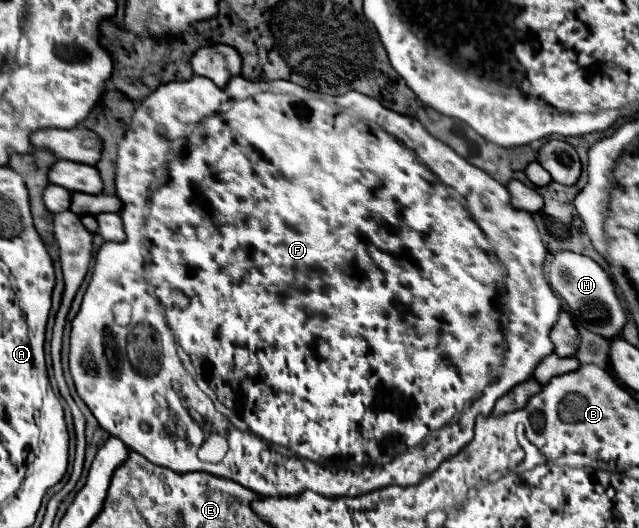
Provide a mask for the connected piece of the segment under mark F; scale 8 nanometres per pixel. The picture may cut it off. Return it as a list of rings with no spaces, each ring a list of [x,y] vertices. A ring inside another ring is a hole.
[[[194,75],[194,76],[193,76],[193,77],[192,77],[192,78],[191,78],[191,79],[190,79],[190,80],[188,80],[188,81],[187,81],[187,80],[185,80],[185,81],[181,81],[181,82],[179,82],[179,81],[175,81],[175,82],[171,82],[171,84],[161,84],[161,86],[159,86],[159,88],[157,88],[157,90],[155,90],[155,92],[153,92],[153,94],[149,94],[149,96],[147,96],[147,98],[145,98],[145,100],[143,100],[143,102],[141,102],[141,104],[139,104],[139,106],[137,106],[137,110],[135,110],[135,114],[133,114],[133,118],[131,118],[131,124],[129,124],[129,128],[127,128],[127,132],[125,132],[125,136],[123,136],[123,140],[121,140],[121,142],[119,142],[119,148],[117,148],[117,162],[115,162],[115,196],[117,196],[117,198],[119,198],[119,200],[121,200],[121,202],[123,202],[123,208],[121,208],[121,212],[119,212],[119,216],[120,216],[120,217],[121,217],[121,219],[122,219],[122,221],[123,221],[123,226],[124,226],[124,230],[125,230],[125,233],[126,233],[126,240],[123,240],[123,242],[105,242],[105,244],[103,244],[103,246],[101,246],[101,248],[99,248],[99,250],[97,250],[97,256],[95,256],[95,266],[93,266],[93,274],[91,274],[91,282],[89,282],[89,286],[87,286],[87,292],[85,292],[85,296],[83,296],[83,302],[81,302],[81,308],[79,308],[79,312],[77,312],[77,316],[75,316],[75,318],[73,318],[73,322],[71,322],[71,344],[69,344],[69,346],[71,346],[71,348],[69,348],[69,370],[71,370],[71,376],[73,376],[73,384],[75,384],[75,390],[77,390],[77,394],[79,394],[79,396],[81,396],[81,400],[83,400],[83,402],[85,402],[85,404],[87,404],[87,408],[89,408],[89,410],[91,410],[91,412],[93,412],[93,416],[95,416],[95,418],[97,418],[97,422],[99,422],[99,426],[101,426],[101,428],[103,428],[103,430],[107,430],[107,432],[109,432],[109,434],[111,434],[111,436],[115,436],[115,438],[119,438],[119,440],[121,440],[121,442],[123,442],[123,444],[125,444],[125,446],[129,446],[129,450],[133,450],[133,452],[139,452],[139,454],[141,454],[141,456],[145,456],[145,458],[147,458],[147,460],[149,460],[149,462],[153,462],[153,464],[157,464],[157,466],[165,466],[165,468],[171,468],[171,470],[173,470],[173,472],[181,472],[181,474],[187,474],[187,472],[207,472],[207,474],[213,474],[213,476],[221,476],[221,478],[227,478],[227,480],[233,480],[233,482],[237,482],[237,484],[241,484],[241,486],[245,486],[245,488],[249,488],[249,490],[253,490],[253,492],[257,492],[257,494],[263,494],[263,496],[275,496],[275,498],[285,498],[285,496],[299,496],[299,494],[303,494],[303,492],[305,492],[305,490],[311,490],[311,492],[315,492],[315,494],[321,494],[321,496],[325,496],[325,498],[333,498],[333,500],[335,500],[335,498],[341,498],[341,496],[351,496],[351,498],[353,498],[353,496],[361,496],[361,494],[369,494],[369,492],[373,492],[373,490],[379,490],[379,488],[385,488],[385,486],[393,486],[393,484],[397,484],[397,486],[413,486],[413,484],[419,484],[419,482],[421,482],[421,480],[423,480],[423,478],[427,478],[427,476],[429,476],[429,474],[431,474],[431,472],[435,472],[435,470],[437,470],[437,468],[439,468],[439,464],[441,464],[441,462],[445,462],[445,460],[449,460],[449,458],[453,458],[453,456],[455,456],[455,454],[457,454],[457,452],[459,452],[459,450],[463,450],[463,448],[465,448],[465,446],[467,446],[467,444],[469,444],[469,442],[471,442],[471,438],[473,438],[473,424],[475,424],[475,420],[477,420],[477,416],[489,416],[489,414],[491,414],[491,410],[493,410],[493,406],[495,406],[495,402],[497,402],[497,398],[501,398],[501,396],[503,396],[503,394],[507,394],[507,392],[509,392],[509,390],[511,390],[511,388],[513,388],[513,386],[517,386],[517,384],[521,384],[521,382],[523,382],[523,380],[527,380],[527,378],[529,378],[529,376],[531,376],[531,374],[533,374],[533,370],[535,370],[535,366],[537,366],[537,364],[539,364],[539,360],[543,360],[543,358],[545,358],[545,357],[546,357],[546,356],[549,356],[549,354],[551,354],[551,352],[553,352],[553,342],[551,342],[551,340],[549,340],[549,332],[551,332],[551,326],[553,326],[553,324],[555,324],[555,320],[557,320],[557,316],[559,316],[559,312],[561,312],[561,304],[559,304],[559,298],[557,298],[557,296],[555,296],[555,294],[553,294],[553,290],[551,290],[551,286],[549,286],[549,284],[547,284],[547,280],[545,280],[545,276],[543,276],[543,260],[545,260],[545,254],[547,254],[547,250],[545,250],[545,244],[543,244],[543,240],[541,240],[541,236],[539,236],[539,230],[537,230],[537,226],[535,226],[535,222],[533,222],[533,218],[531,218],[531,214],[529,214],[529,212],[523,212],[523,210],[515,210],[515,208],[511,208],[511,202],[509,202],[509,192],[507,192],[507,188],[505,188],[505,186],[501,186],[501,184],[499,184],[499,182],[497,182],[497,180],[493,180],[493,178],[491,178],[491,176],[489,176],[489,174],[487,174],[487,172],[483,172],[483,170],[481,170],[481,168],[477,168],[477,166],[473,166],[473,164],[469,164],[469,162],[467,162],[467,160],[465,160],[465,158],[461,158],[461,156],[459,156],[459,154],[457,154],[457,152],[455,152],[455,150],[451,150],[451,148],[449,148],[449,146],[447,146],[447,144],[443,144],[443,142],[441,142],[441,140],[437,140],[437,138],[433,138],[433,136],[431,136],[431,134],[429,134],[429,132],[427,132],[427,130],[425,130],[425,128],[423,128],[423,126],[421,126],[421,124],[419,124],[419,122],[417,122],[417,120],[415,120],[415,118],[411,118],[411,116],[403,116],[403,114],[397,114],[397,112],[393,112],[393,110],[389,110],[389,108],[383,108],[383,106],[381,106],[381,104],[379,104],[379,102],[377,102],[377,100],[373,100],[373,98],[369,98],[369,96],[365,96],[365,94],[361,94],[361,92],[355,92],[355,90],[351,90],[351,92],[347,92],[347,94],[343,94],[343,96],[337,96],[337,98],[335,98],[335,97],[336,97],[336,96],[331,96],[331,95],[329,95],[329,94],[325,94],[325,93],[322,93],[322,92],[319,92],[319,91],[313,91],[313,90],[309,90],[309,89],[306,89],[306,88],[303,88],[303,87],[301,87],[301,86],[299,86],[299,85],[297,85],[297,84],[295,84],[295,83],[292,83],[292,82],[291,82],[291,81],[287,81],[287,80],[273,80],[273,81],[267,81],[267,82],[263,82],[263,81],[250,81],[250,80],[247,80],[247,79],[245,79],[245,78],[243,78],[243,76],[241,76],[241,75],[239,75],[239,76],[234,76],[234,77],[233,77],[233,80],[231,80],[231,84],[229,84],[229,86],[227,86],[227,88],[223,88],[223,89],[221,89],[221,88],[219,88],[219,87],[217,87],[217,86],[216,86],[216,85],[215,85],[215,84],[213,84],[213,82],[211,82],[211,80],[209,80],[209,79],[208,79],[208,78],[205,78],[205,77],[202,77],[202,76],[198,76],[198,75]],[[203,286],[207,286],[207,302],[203,302],[203,298],[201,298],[201,288],[203,288]],[[123,300],[125,300],[125,302],[129,302],[129,304],[131,304],[131,306],[133,306],[133,314],[131,314],[131,324],[127,324],[127,326],[119,326],[119,324],[117,324],[117,322],[115,322],[115,320],[113,320],[113,312],[111,312],[111,310],[113,310],[113,304],[117,304],[117,302],[123,302]],[[167,324],[168,324],[168,326],[169,326],[169,328],[171,328],[171,332],[173,332],[173,336],[175,336],[175,340],[177,340],[177,342],[179,342],[179,346],[181,346],[181,348],[183,348],[183,350],[185,350],[185,354],[187,354],[187,356],[189,356],[189,358],[191,358],[191,364],[193,364],[193,368],[195,368],[195,372],[197,372],[197,374],[199,374],[199,376],[205,376],[205,372],[207,372],[207,384],[209,384],[209,388],[211,388],[211,390],[213,390],[213,392],[215,392],[215,394],[217,394],[217,400],[219,400],[219,402],[223,402],[223,404],[225,404],[225,406],[227,406],[227,408],[231,408],[231,410],[233,410],[233,412],[235,412],[235,414],[237,414],[237,416],[239,416],[239,418],[241,418],[241,420],[243,420],[243,422],[245,422],[245,424],[247,424],[247,428],[249,428],[249,432],[251,432],[251,434],[249,434],[249,432],[247,432],[247,440],[239,440],[239,444],[247,444],[247,448],[235,448],[235,452],[227,452],[227,454],[225,454],[225,458],[223,458],[223,460],[221,460],[221,462],[219,462],[219,464],[209,464],[209,462],[201,462],[201,460],[199,460],[199,458],[197,458],[197,448],[193,448],[193,446],[191,446],[191,444],[189,444],[189,442],[187,442],[187,440],[181,440],[181,438],[179,438],[179,436],[177,436],[177,432],[175,432],[175,422],[173,422],[173,418],[171,418],[171,416],[169,416],[169,410],[167,410],[167,400],[165,400],[165,396],[167,396],[167,390],[169,390],[169,388],[171,388],[171,384],[173,384],[173,370],[175,370],[175,366],[177,366],[177,362],[179,362],[179,358],[177,358],[177,350],[175,350],[175,344],[173,344],[173,336],[171,336],[171,332],[169,332],[169,328],[167,328]],[[395,442],[401,442],[401,444],[405,444],[405,452],[403,452],[403,454],[397,454],[397,456],[395,456],[395,458],[393,458],[393,460],[391,460],[391,462],[387,462],[387,464],[383,464],[383,466],[381,466],[381,464],[375,464],[375,460],[379,460],[379,458],[381,458],[381,456],[383,456],[383,452],[385,452],[385,446],[391,446],[391,444],[395,444]]]

